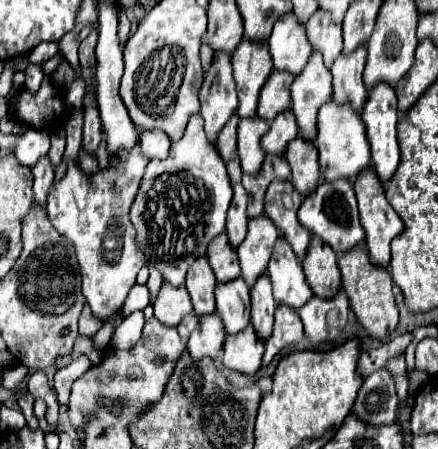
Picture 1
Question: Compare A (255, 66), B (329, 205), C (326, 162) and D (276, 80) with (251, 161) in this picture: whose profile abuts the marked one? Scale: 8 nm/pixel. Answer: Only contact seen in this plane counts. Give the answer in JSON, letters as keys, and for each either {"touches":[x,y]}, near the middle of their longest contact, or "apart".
{"A":{"touches":[248,119]},"B":"apart","C":"apart","D":{"touches":[263,120]}}

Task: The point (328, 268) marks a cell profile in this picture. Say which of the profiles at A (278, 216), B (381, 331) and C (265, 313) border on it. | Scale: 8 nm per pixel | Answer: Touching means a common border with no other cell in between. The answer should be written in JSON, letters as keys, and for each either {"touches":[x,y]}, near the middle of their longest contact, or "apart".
{"A":{"touches":[307,248]},"B":{"touches":[339,272]},"C":"apart"}

